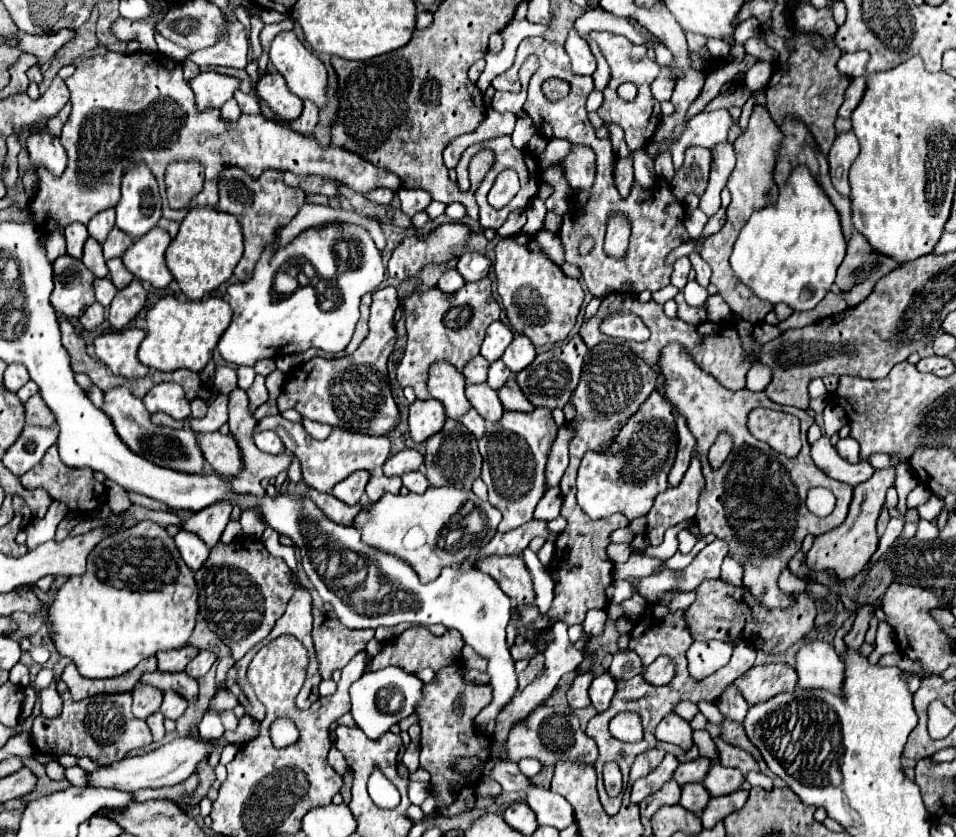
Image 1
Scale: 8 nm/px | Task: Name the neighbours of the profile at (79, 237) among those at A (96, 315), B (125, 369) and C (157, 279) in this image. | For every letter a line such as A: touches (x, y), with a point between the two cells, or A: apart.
A: apart
B: apart
C: apart

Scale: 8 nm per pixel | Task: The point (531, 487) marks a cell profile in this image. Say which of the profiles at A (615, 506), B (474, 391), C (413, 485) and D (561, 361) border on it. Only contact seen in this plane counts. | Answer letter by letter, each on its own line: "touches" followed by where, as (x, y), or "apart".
A: apart
B: touches (498, 421)
C: apart
D: touches (545, 406)

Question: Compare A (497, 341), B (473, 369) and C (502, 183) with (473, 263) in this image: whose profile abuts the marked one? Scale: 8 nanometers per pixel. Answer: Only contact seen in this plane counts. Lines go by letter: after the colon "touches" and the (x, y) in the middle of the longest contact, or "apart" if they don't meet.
A: apart
B: apart
C: apart

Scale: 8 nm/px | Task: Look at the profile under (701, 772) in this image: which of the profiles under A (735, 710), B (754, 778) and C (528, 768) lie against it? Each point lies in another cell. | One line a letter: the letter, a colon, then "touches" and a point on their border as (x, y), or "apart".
A: apart
B: apart
C: apart

